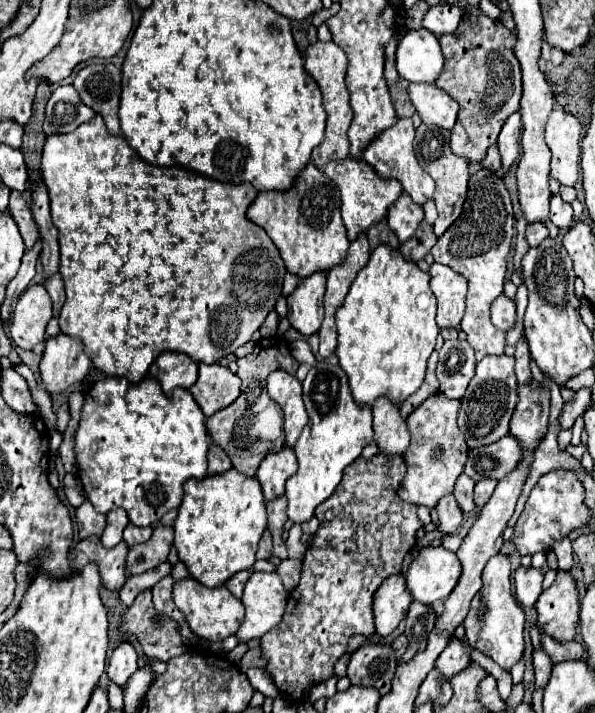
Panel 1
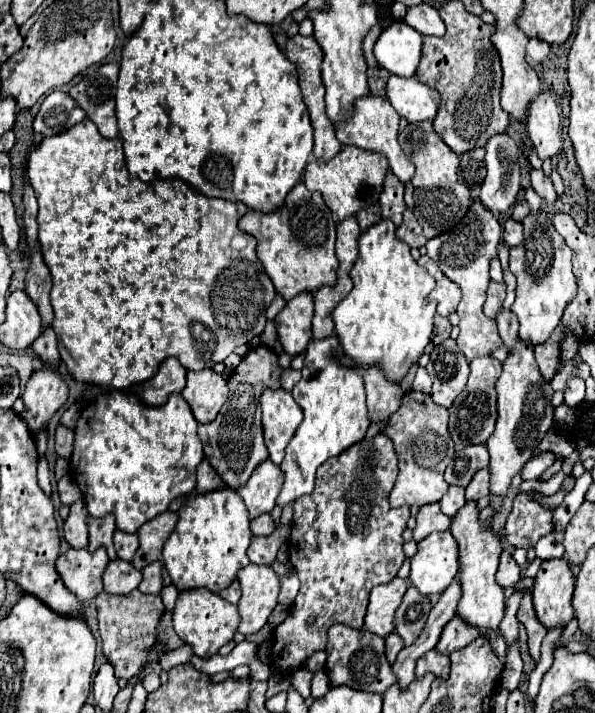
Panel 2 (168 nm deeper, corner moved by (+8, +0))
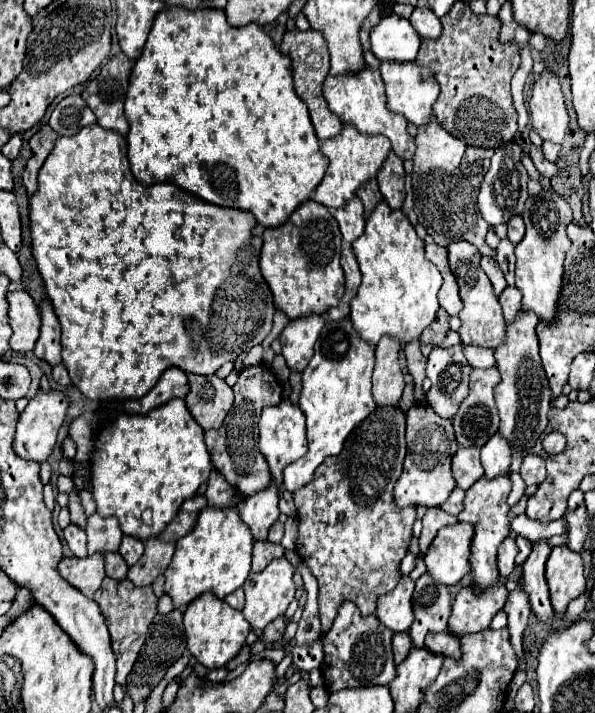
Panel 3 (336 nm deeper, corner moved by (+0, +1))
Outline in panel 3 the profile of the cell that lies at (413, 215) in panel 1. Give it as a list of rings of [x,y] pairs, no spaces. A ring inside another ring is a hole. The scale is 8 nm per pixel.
[[[389,152],[389,156],[385,158],[383,166],[377,172],[377,184],[391,210],[401,208],[403,204],[403,198],[405,198],[403,178],[405,178],[403,160],[395,152]]]

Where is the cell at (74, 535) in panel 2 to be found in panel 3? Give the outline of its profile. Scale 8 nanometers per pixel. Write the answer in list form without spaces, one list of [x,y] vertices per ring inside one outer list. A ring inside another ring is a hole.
[[[69,524],[63,530],[63,536],[65,536],[65,542],[67,542],[69,550],[73,552],[73,556],[77,556],[77,558],[85,558],[87,556],[87,536],[85,536],[85,530],[81,530],[75,524]]]

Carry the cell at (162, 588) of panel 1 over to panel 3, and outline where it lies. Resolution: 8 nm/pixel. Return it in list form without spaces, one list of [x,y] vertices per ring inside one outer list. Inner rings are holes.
[[[149,538],[145,542],[145,554],[127,572],[127,580],[135,586],[149,586],[163,570],[169,566],[175,552],[173,542],[163,542],[159,538]]]

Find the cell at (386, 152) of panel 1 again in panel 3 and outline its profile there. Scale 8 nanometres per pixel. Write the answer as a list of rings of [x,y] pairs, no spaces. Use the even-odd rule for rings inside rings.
[[[369,66],[357,70],[357,72],[343,72],[339,76],[327,76],[323,82],[323,96],[329,104],[329,108],[341,118],[343,124],[353,124],[363,134],[383,134],[391,140],[393,152],[407,160],[413,158],[415,142],[407,132],[405,118],[401,114],[395,114],[387,110],[385,106],[385,92],[383,92],[383,80],[379,78],[377,70],[371,70]]]

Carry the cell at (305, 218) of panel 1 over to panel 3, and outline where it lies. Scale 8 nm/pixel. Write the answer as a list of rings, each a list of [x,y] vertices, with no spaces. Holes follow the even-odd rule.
[[[309,200],[309,202],[301,204],[291,214],[287,224],[283,224],[283,226],[263,228],[261,224],[257,224],[255,226],[255,236],[263,238],[263,250],[261,250],[261,262],[259,262],[261,264],[261,274],[263,274],[265,282],[269,284],[269,288],[273,292],[275,308],[285,312],[285,316],[289,320],[297,320],[297,318],[305,318],[305,316],[313,316],[313,314],[323,316],[329,308],[339,304],[339,300],[341,300],[341,296],[345,292],[343,268],[339,264],[341,232],[339,232],[337,220],[333,218],[329,208]]]

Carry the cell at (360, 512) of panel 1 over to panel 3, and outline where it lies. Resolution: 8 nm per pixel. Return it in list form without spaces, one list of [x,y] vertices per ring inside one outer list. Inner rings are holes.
[[[377,406],[345,440],[339,456],[329,456],[317,470],[311,484],[293,492],[297,504],[299,538],[297,554],[311,568],[319,582],[319,614],[321,630],[331,628],[339,606],[345,600],[355,602],[363,614],[375,612],[377,598],[391,592],[401,574],[399,562],[407,554],[415,508],[399,508],[393,502],[393,486],[403,470],[405,458],[405,412],[399,406]]]

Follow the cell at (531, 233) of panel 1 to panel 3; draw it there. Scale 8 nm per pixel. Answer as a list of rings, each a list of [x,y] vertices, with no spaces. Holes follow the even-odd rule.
[[[513,216],[509,222],[507,222],[507,238],[517,244],[521,238],[523,238],[523,232],[525,232],[525,224],[523,224],[523,218],[521,216]]]

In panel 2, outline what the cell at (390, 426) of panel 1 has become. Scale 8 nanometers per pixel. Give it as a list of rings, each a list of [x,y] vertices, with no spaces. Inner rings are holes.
[[[367,369],[363,375],[365,393],[367,393],[367,409],[371,421],[385,421],[399,409],[403,399],[403,391],[399,385],[391,385],[379,369]]]

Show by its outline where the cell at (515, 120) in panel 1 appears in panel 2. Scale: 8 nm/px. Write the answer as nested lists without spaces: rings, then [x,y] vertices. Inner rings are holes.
[[[495,135],[485,145],[487,155],[487,177],[481,185],[479,199],[493,213],[505,213],[511,209],[519,191],[519,147],[507,135]]]

